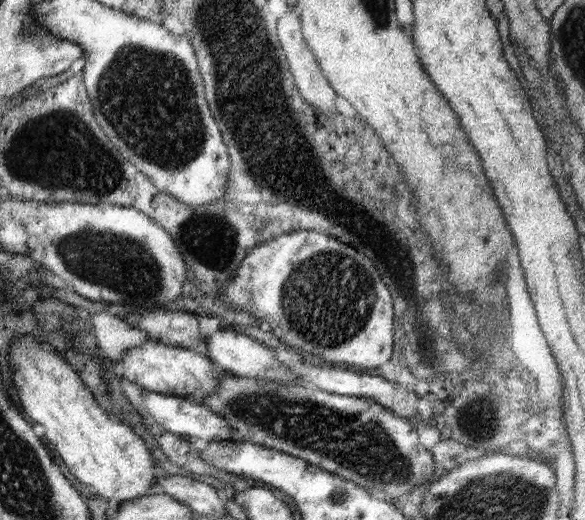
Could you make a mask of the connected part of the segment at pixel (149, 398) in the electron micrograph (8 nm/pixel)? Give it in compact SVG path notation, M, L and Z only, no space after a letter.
M146 391L142 396L142 403L144 409L149 411L151 421L162 426L164 430L186 437L198 437L204 441L230 441L234 438L235 429L224 417L214 413L210 407L196 404L191 399Z

